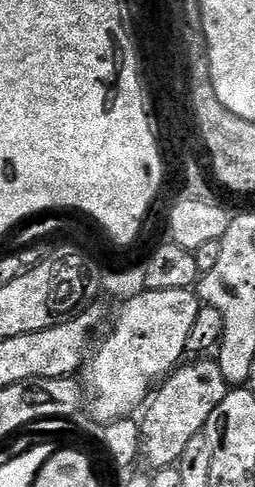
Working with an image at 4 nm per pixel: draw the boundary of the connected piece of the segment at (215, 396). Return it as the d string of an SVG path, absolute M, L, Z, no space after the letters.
M192 360L192 363L181 365L172 371L155 387L140 422L140 453L143 461L152 465L153 471L167 470L175 467L182 456L186 444L194 440L194 436L202 433L206 420L210 420L210 412L222 404L229 392L226 376L222 376L219 361Z

